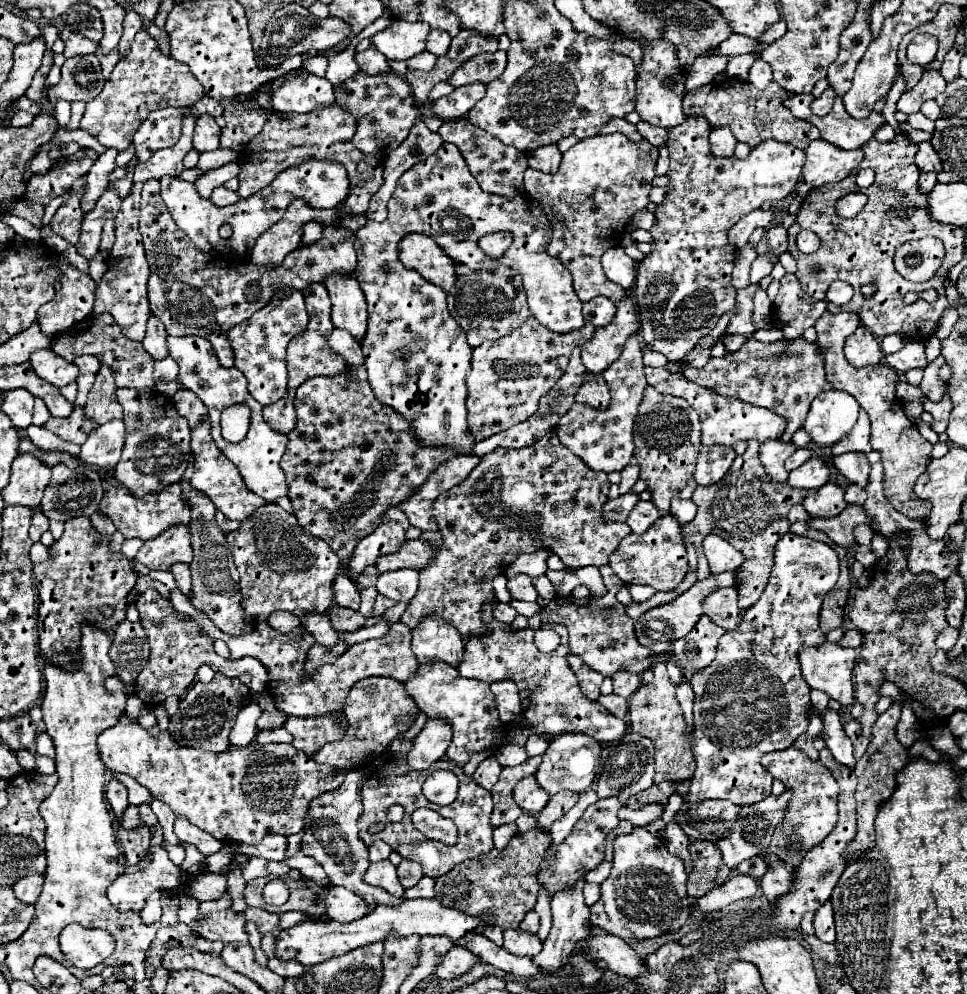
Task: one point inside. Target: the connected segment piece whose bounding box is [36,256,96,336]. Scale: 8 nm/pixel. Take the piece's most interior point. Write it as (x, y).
(74, 301)

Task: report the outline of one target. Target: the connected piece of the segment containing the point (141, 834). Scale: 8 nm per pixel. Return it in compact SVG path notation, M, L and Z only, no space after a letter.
M140 824L138 828L132 828L132 830L126 830L126 828L118 828L118 840L120 840L120 846L124 850L124 858L126 858L126 866L132 866L132 864L138 864L140 858L146 854L148 846L150 846L150 830L148 826Z

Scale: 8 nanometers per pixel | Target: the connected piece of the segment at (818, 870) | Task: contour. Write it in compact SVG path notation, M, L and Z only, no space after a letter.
M824 748L824 750L820 752L820 762L830 770L830 774L836 778L836 782L838 782L838 786L840 786L840 798L838 798L838 810L840 810L840 812L838 812L838 822L836 822L836 826L834 826L834 832L830 832L830 836L828 836L822 844L814 846L814 848L806 854L806 858L802 860L802 864L800 864L798 870L796 870L796 880L794 880L792 892L786 894L786 896L782 896L782 900L774 906L774 914L768 916L768 918L772 920L770 924L772 924L778 932L782 932L782 930L786 930L786 928L788 928L788 930L798 928L804 912L810 912L810 910L816 912L816 910L830 898L830 894L832 894L832 890L834 890L840 874L842 874L844 868L846 868L846 862L844 862L844 858L842 858L842 852L844 852L844 848L846 848L846 846L854 840L854 836L856 836L856 802L854 802L856 776L854 776L852 768L846 768L846 766L838 764L838 762L832 758L832 754L830 754L828 748Z

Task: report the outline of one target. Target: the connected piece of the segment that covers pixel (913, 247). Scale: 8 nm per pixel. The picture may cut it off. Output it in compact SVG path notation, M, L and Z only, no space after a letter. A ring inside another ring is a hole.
M926 236L926 238L920 238L920 240L910 240L906 244L902 244L896 254L894 254L894 266L898 270L898 274L910 282L928 282L936 276L942 260L944 260L944 244L934 238L934 236ZM908 252L920 252L922 260L916 268L910 268L904 260L904 256Z

